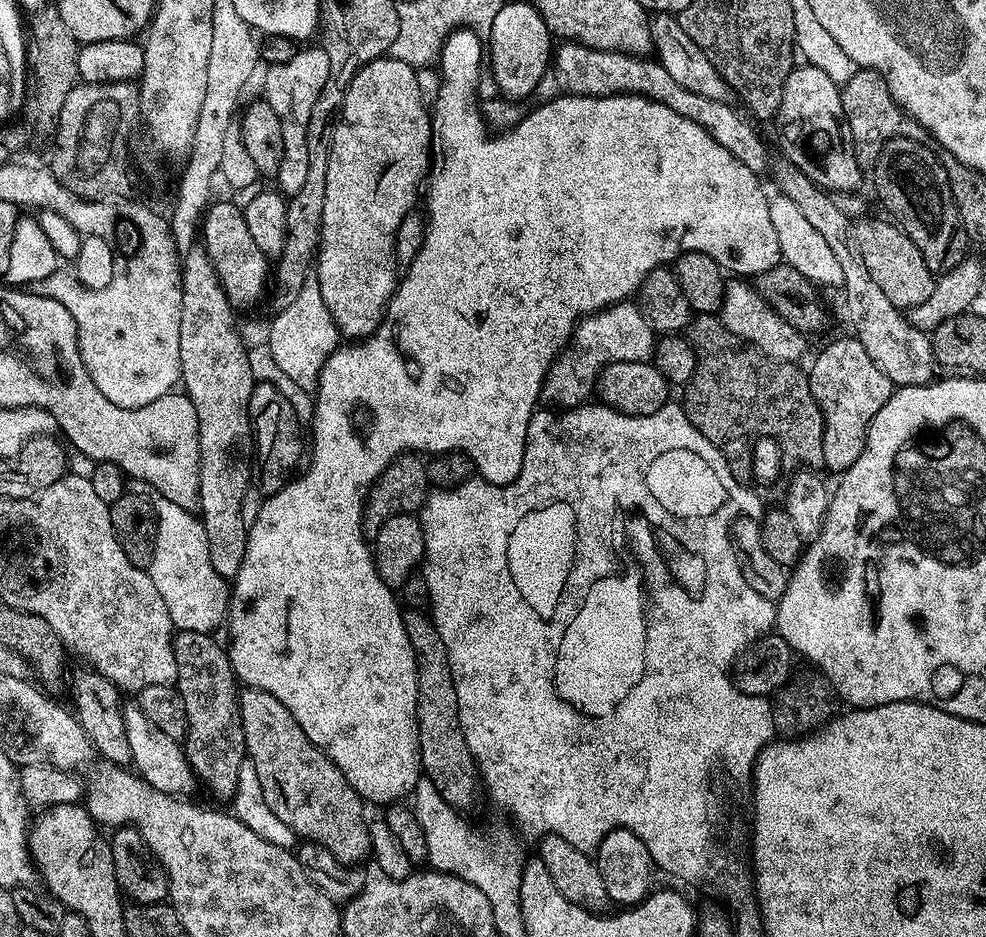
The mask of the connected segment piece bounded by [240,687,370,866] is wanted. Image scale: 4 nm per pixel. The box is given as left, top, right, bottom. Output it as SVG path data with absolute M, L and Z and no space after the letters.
M245 687L240 692L240 713L242 714L242 730L244 731L244 751L252 768L258 774L258 783L262 786L262 798L266 798L266 806L294 830L301 841L321 844L334 858L338 858L349 866L359 865L360 859L370 852L368 837L368 820L364 816L365 801L346 782L342 770L334 766L334 762L298 726L294 714L274 698L274 694L266 694L257 688Z

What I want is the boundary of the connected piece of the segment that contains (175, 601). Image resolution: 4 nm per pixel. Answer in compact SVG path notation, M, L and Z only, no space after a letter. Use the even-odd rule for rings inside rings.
M157 499L155 506L156 545L150 569L154 586L158 586L158 594L162 594L162 602L166 602L166 610L179 631L215 633L228 615L230 584L214 570L204 525L193 513L169 500Z

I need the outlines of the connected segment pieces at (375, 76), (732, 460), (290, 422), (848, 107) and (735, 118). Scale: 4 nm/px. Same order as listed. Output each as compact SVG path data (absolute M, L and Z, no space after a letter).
M381 58L372 60L366 66L362 66L354 74L354 78L343 89L344 102L338 113L332 130L332 141L330 142L330 158L326 166L326 203L322 206L322 226L320 227L320 247L318 255L314 261L314 275L318 286L322 290L322 302L326 302L326 310L330 318L334 318L336 328L344 338L367 338L372 335L380 326L381 320L388 306L388 301L392 298L392 293L396 291L398 283L398 272L396 276L396 256L392 253L392 247L396 244L396 235L400 232L400 227L404 224L404 219L408 216L408 211L416 204L416 195L421 195L422 185L429 175L428 159L434 156L434 137L432 134L432 117L429 105L424 105L424 92L420 89L420 80L417 69L411 64L394 60L391 58Z
M702 312L688 322L686 335L694 350L694 374L683 389L682 407L690 422L726 458L730 470L741 484L757 494L783 493L791 475L801 466L816 466L823 461L822 410L810 390L808 373L796 362L778 362L746 343L738 334L730 334L719 315Z
M259 382L253 383L252 386L248 416L252 420L254 441L254 484L267 498L282 490L297 471L296 463L304 452L304 440L300 437L302 422L296 416L294 406L286 402L286 394L282 394L278 386Z
M860 68L856 71L854 78L850 78L850 82L841 87L840 97L854 142L854 154L861 166L875 165L876 159L884 151L886 142L890 142L896 136L905 136L919 144L933 143L931 134L917 120L909 118L904 109L897 106L884 77L879 76L873 68Z
M564 42L555 49L554 68L560 71L560 76L568 87L565 89L577 96L645 96L647 100L670 106L674 114L682 114L682 118L698 122L698 126L702 126L702 130L706 130L706 134L710 134L718 146L726 146L726 150L730 150L730 154L734 154L742 166L751 172L763 173L768 152L764 149L759 134L752 129L753 121L743 120L727 100L706 98L702 94L694 94L694 90L686 90L686 86L681 86L674 82L674 78L670 78L670 73L660 65L659 59L628 56L625 52L594 50L581 44Z

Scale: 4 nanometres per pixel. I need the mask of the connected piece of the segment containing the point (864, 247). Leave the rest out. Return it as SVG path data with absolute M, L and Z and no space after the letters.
M888 218L883 219L857 219L854 224L856 245L862 254L862 262L866 262L866 270L870 270L870 278L878 282L882 294L886 294L886 298L890 298L890 302L894 302L896 308L907 310L930 298L937 277L928 269L918 246L910 242L910 238L899 224Z

